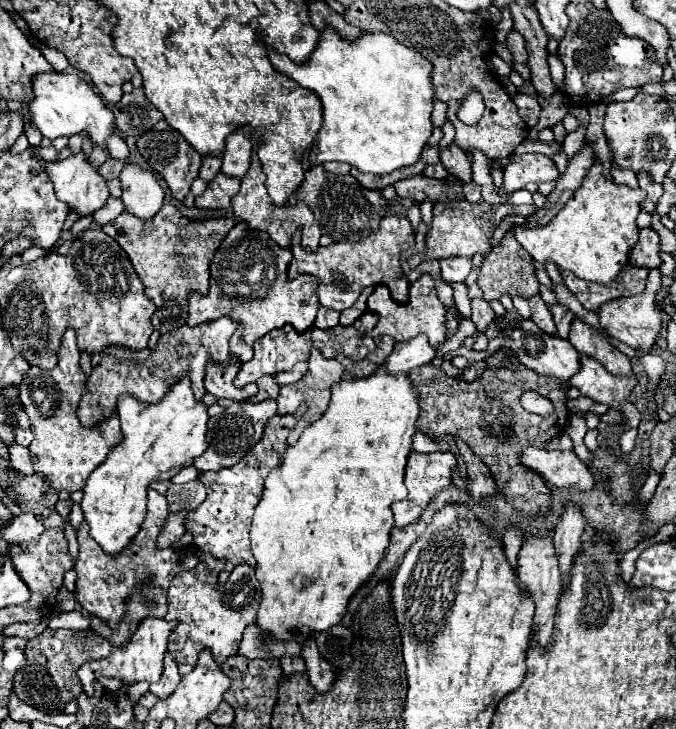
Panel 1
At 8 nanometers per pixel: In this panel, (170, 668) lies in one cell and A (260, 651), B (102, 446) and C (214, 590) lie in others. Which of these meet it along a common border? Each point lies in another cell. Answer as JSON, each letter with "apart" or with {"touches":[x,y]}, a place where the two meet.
{"A":"apart","B":"apart","C":{"touches":[172,657]}}

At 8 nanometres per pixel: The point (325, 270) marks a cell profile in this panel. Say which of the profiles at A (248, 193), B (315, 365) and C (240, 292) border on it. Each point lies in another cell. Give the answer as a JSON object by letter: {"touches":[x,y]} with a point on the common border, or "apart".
{"A":{"touches":[308,248]},"B":"apart","C":{"touches":[304,273]}}

